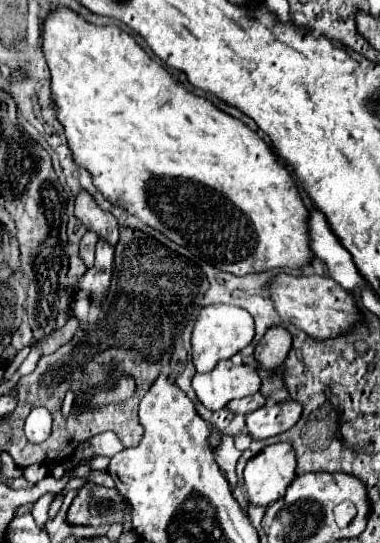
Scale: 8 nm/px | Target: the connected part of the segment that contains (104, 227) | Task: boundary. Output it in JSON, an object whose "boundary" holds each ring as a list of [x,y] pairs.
{"boundary":[[[79,193],[77,201],[75,201],[75,217],[89,231],[95,231],[99,239],[105,239],[113,247],[117,245],[117,241],[119,241],[117,219],[111,213],[99,209],[99,205],[95,205],[95,201],[89,193]]]}

